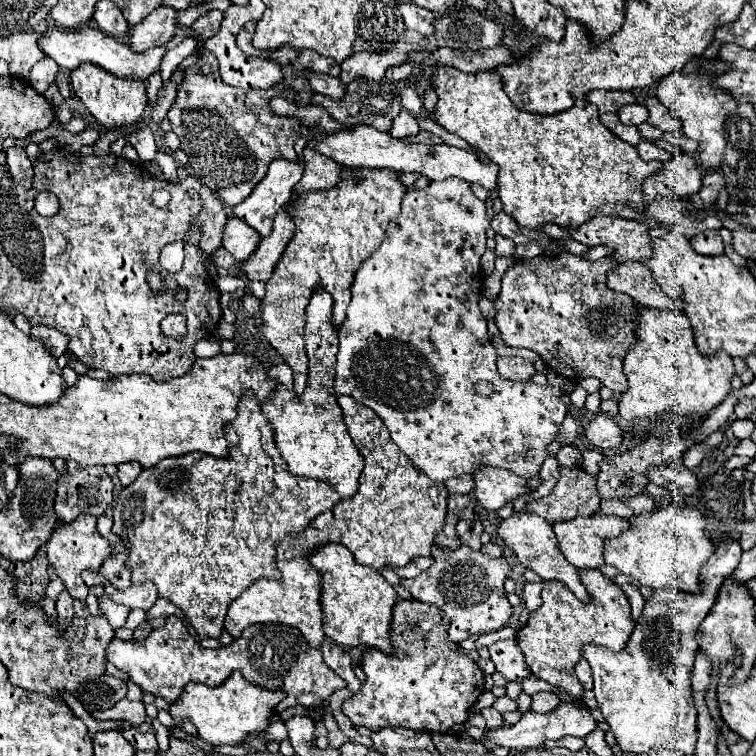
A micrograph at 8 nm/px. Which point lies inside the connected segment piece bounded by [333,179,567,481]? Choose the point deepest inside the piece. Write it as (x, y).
(414, 344)

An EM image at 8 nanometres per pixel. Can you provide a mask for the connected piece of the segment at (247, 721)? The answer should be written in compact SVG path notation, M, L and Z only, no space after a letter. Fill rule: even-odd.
M231 673L219 687L207 687L189 683L177 703L171 705L171 717L179 723L191 719L197 725L197 735L209 745L239 745L249 735L257 735L267 729L269 719L275 715L275 707L285 699L283 691L267 691L251 685L241 673Z

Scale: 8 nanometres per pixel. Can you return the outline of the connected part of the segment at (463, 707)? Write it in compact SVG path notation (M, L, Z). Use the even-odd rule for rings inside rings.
M399 599L393 607L391 643L393 653L385 655L379 649L363 653L361 669L367 675L359 693L347 699L341 711L357 725L371 731L381 731L389 725L401 725L413 731L447 733L453 725L465 723L469 709L483 693L483 671L469 659L449 635L447 615L417 599Z

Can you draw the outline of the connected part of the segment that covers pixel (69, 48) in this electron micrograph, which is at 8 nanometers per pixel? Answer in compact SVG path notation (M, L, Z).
M51 25L41 35L39 47L61 69L67 69L67 71L77 69L81 63L95 63L95 65L103 67L105 71L109 71L113 75L131 77L131 79L143 79L143 81L147 81L159 69L159 63L161 63L161 59L165 55L163 47L153 47L153 49L149 49L145 53L135 53L135 51L129 49L129 45L117 41L115 37L105 35L103 31L99 31L97 27L91 27L91 25L77 27L75 31L63 31L61 27Z

